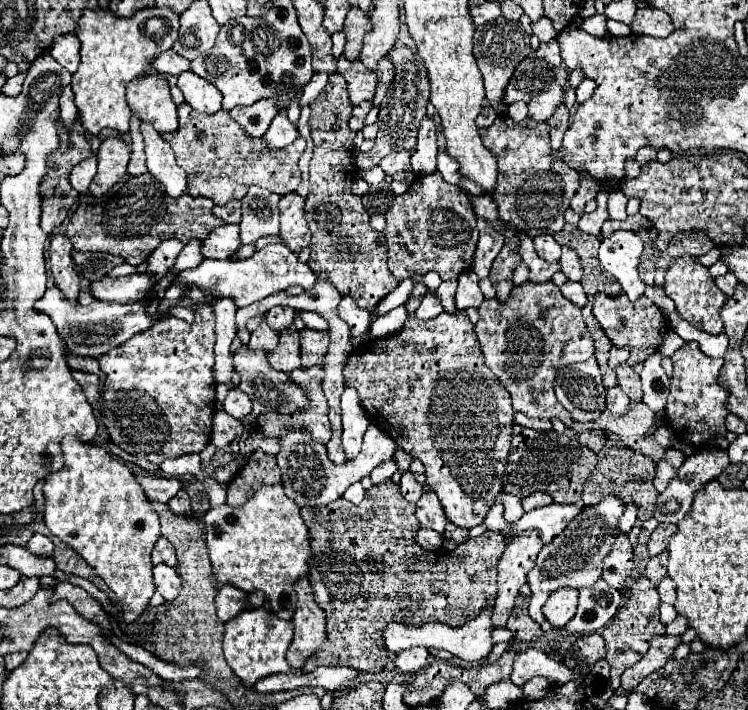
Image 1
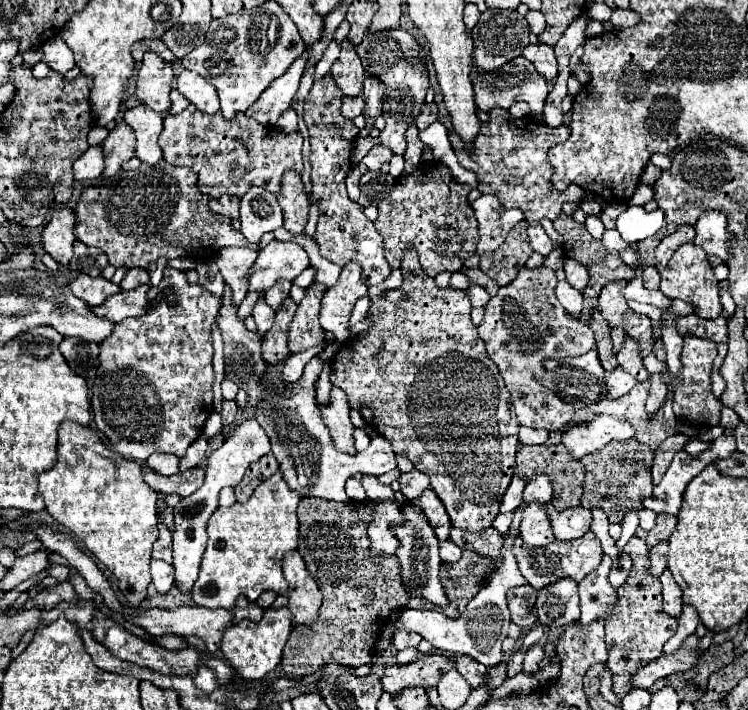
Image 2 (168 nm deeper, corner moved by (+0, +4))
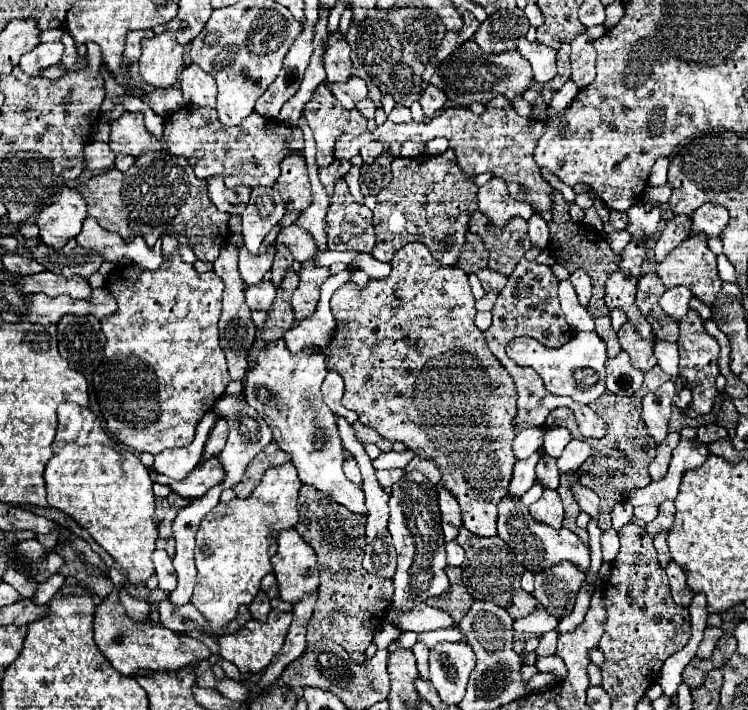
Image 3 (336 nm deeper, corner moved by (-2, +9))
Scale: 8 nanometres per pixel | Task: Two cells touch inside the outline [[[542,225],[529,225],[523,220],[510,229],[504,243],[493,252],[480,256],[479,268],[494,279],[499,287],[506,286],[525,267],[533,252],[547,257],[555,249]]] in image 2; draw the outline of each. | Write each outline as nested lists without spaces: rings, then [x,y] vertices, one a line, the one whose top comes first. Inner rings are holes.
[[[520,221],[510,229],[504,243],[498,249],[480,256],[479,268],[494,279],[499,287],[511,283],[533,253],[528,240],[528,226],[528,221]]]
[[[540,224],[529,225],[527,228],[528,240],[533,252],[540,253],[546,258],[556,247],[544,231]]]

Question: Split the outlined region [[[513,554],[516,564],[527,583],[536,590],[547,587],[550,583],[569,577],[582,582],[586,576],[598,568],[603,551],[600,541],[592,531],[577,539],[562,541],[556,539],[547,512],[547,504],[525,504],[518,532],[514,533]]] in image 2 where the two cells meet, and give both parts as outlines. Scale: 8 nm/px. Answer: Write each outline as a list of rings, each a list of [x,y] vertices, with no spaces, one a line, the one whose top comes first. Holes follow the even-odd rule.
[[[525,504],[522,510],[522,520],[518,530],[523,548],[530,549],[544,547],[556,540],[547,512],[547,504]]]
[[[588,531],[585,535],[577,539],[569,539],[567,541],[554,540],[544,547],[530,549],[523,548],[523,540],[518,532],[514,533],[513,554],[516,558],[516,564],[520,572],[526,579],[527,583],[532,585],[536,590],[541,587],[547,587],[550,583],[569,577],[576,582],[582,582],[586,576],[598,568],[602,561],[603,551],[600,541],[592,531]]]

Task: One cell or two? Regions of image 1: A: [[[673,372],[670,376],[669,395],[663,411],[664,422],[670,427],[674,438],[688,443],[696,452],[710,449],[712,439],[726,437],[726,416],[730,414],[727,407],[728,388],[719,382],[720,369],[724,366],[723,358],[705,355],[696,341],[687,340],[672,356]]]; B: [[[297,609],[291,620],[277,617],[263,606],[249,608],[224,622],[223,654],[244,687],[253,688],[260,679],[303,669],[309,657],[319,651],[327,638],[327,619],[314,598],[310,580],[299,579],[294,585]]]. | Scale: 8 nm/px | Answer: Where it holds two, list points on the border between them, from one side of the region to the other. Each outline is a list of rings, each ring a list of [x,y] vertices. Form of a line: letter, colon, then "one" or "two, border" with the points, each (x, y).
A: one
B: two, border (291, 619), (292, 637), (287, 646), (285, 659), (293, 667)

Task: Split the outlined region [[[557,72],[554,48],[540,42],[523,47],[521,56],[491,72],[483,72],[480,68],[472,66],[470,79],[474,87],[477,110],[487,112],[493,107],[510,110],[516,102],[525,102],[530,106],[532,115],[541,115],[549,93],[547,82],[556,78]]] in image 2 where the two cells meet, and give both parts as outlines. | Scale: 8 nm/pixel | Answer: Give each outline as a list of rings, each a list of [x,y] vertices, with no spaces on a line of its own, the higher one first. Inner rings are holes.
[[[538,42],[535,45],[528,44],[523,47],[521,57],[530,61],[536,72],[539,73],[545,81],[550,81],[557,76],[557,58],[554,48]]]
[[[515,57],[506,65],[491,72],[483,72],[478,67],[472,66],[470,79],[474,87],[475,105],[478,111],[490,111],[493,107],[509,109],[516,102],[525,102],[530,106],[531,114],[541,115],[549,93],[547,81],[536,72],[534,65],[524,57]]]

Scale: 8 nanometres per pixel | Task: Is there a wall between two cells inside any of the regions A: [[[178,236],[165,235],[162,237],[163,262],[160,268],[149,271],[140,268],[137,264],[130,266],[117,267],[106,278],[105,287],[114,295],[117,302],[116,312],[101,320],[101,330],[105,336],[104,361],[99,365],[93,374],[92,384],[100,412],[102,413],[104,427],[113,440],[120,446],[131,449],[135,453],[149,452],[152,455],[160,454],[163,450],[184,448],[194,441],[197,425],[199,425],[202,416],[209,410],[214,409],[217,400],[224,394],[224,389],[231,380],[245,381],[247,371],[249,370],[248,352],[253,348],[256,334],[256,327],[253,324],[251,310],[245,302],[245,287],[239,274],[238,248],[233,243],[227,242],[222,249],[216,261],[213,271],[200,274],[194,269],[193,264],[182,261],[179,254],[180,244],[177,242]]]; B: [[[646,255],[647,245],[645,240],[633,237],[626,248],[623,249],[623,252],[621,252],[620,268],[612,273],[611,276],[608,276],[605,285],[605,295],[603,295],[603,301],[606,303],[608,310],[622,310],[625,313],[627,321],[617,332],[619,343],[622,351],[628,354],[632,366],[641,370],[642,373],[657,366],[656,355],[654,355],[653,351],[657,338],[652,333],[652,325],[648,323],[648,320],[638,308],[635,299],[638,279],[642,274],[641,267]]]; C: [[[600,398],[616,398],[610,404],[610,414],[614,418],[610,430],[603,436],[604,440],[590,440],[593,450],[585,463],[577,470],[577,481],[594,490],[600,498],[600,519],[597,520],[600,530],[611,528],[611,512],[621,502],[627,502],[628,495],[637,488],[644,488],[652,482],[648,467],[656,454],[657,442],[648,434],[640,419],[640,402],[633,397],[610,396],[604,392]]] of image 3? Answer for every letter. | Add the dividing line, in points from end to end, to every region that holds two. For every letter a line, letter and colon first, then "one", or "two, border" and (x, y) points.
A: two, border (212, 271), (222, 280), (221, 308), (216, 325), (219, 346), (231, 379)
B: two, border (627, 321), (640, 336), (649, 339), (653, 343)
C: one

